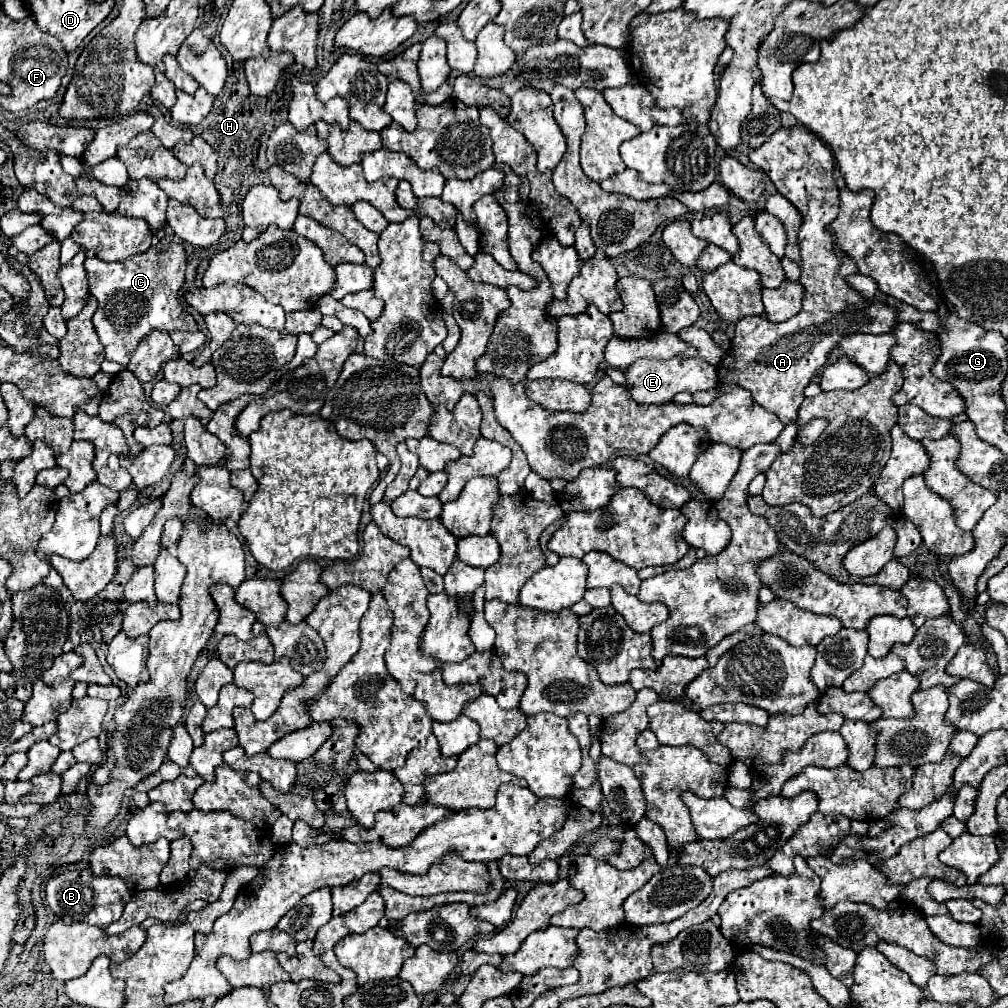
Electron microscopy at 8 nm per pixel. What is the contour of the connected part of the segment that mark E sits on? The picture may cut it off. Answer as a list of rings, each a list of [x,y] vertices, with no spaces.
[[[673,357],[669,361],[657,361],[657,359],[639,359],[625,371],[627,377],[627,391],[631,393],[633,401],[639,405],[665,405],[671,403],[673,397],[681,391],[707,391],[717,387],[717,367],[709,365],[703,359],[685,359],[685,357]]]

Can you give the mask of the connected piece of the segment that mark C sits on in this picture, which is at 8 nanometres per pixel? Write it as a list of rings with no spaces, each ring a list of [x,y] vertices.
[[[155,241],[145,253],[127,261],[107,263],[97,257],[85,261],[89,291],[97,297],[99,307],[93,315],[93,325],[105,347],[105,359],[127,367],[137,343],[149,335],[149,331],[197,331],[193,315],[185,309],[179,289],[185,283],[185,247],[177,241]]]

